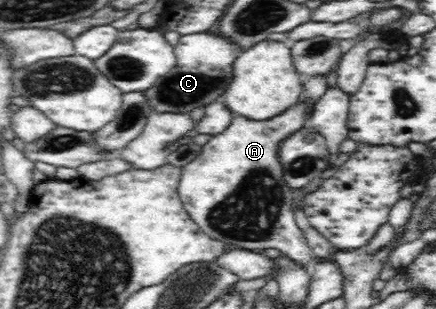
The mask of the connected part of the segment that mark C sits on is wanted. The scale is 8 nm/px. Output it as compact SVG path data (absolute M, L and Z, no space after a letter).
M208 30L200 34L182 35L173 50L177 58L176 66L147 91L142 91L146 92L154 112L190 114L197 107L205 107L222 96L222 90L226 90L226 84L230 82L232 62L240 51L237 46Z

